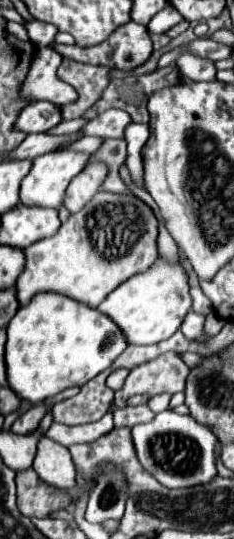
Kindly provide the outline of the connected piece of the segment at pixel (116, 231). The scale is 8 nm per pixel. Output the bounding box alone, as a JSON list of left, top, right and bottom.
[17,192,159,308]

